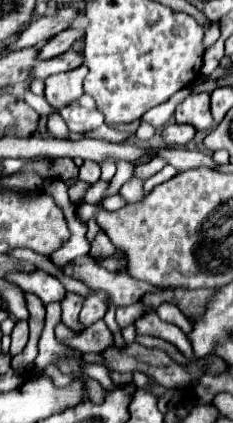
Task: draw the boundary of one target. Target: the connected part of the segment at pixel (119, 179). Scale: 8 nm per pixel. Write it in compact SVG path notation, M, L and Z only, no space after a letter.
M114 159L114 163L116 163L117 171L115 176L111 179L109 188L104 193L102 199L98 203L98 205L102 205L102 200L108 196L117 194L126 181L128 181L133 175L135 167L127 161Z

